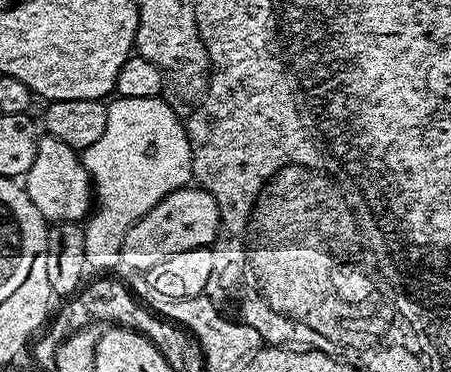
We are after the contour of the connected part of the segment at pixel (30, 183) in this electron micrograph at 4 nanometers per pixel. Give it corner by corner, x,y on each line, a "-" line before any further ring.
44,133
39,139
33,164
25,175
25,189
29,200
33,200
33,208
37,208
48,223
79,224
92,213
93,183
91,174
83,166
80,151
69,148
69,144
51,134

